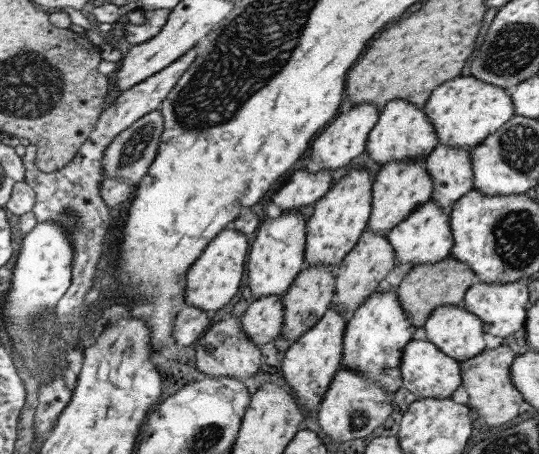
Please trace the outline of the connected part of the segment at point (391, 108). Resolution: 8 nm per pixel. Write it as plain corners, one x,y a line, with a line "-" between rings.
394,98
379,111
377,122
368,132
365,152
379,166
388,162
423,161
438,144
436,134
429,119
421,108
415,108
410,102

